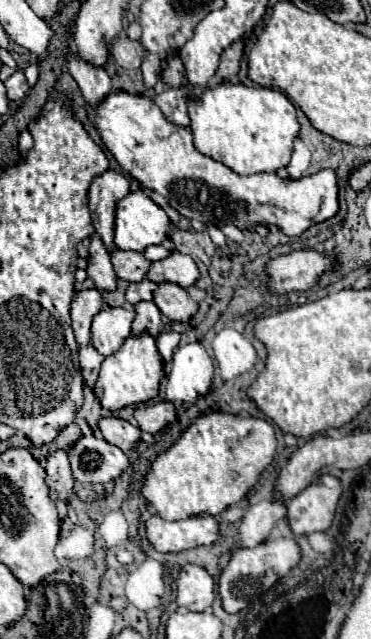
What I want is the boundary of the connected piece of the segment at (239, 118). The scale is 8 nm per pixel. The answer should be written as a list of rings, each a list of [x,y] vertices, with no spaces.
[[[219,83],[215,87],[207,87],[199,97],[187,97],[189,101],[189,117],[191,117],[191,131],[195,139],[195,147],[227,165],[239,175],[255,175],[255,173],[273,173],[283,167],[287,167],[291,153],[293,153],[293,141],[299,135],[299,123],[297,123],[297,113],[293,103],[285,93],[279,89],[269,89],[269,87],[247,87],[241,83]]]

